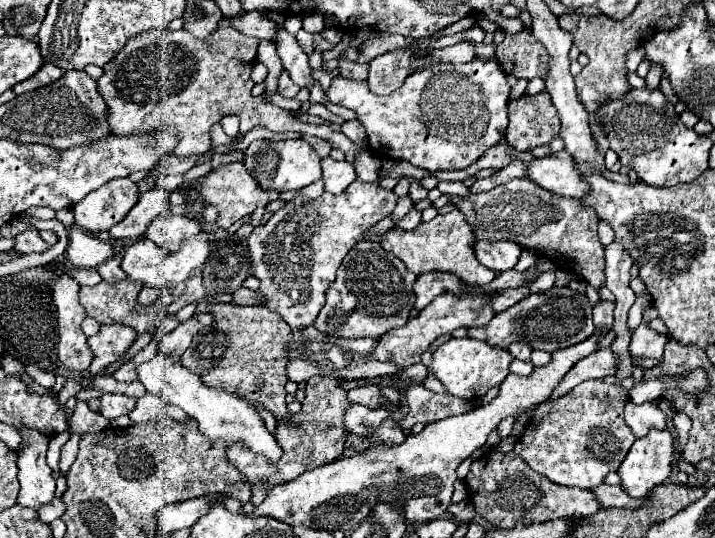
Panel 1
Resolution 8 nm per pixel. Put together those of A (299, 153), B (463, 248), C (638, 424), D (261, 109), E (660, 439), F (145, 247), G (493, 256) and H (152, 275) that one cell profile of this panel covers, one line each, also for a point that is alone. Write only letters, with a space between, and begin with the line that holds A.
A
B
C
D
E
F H
G

